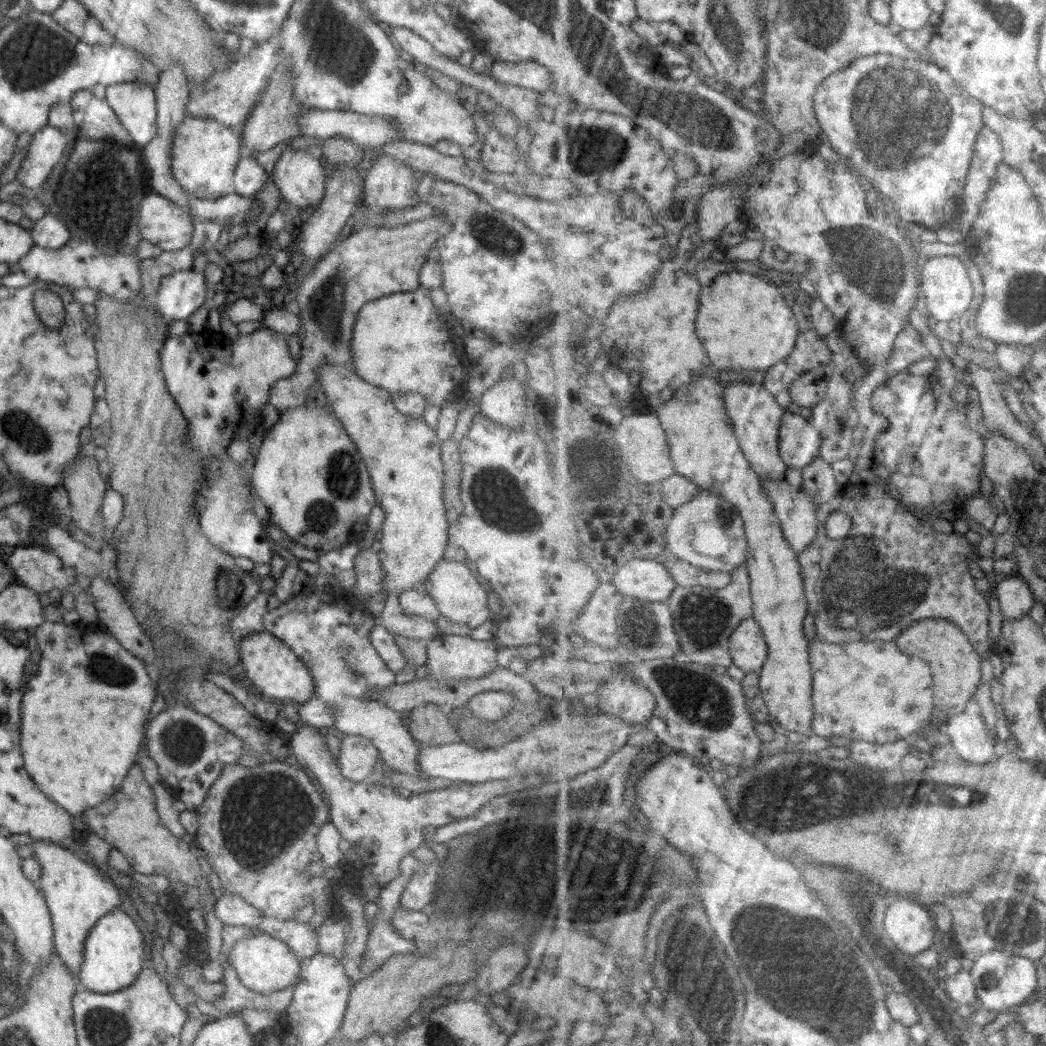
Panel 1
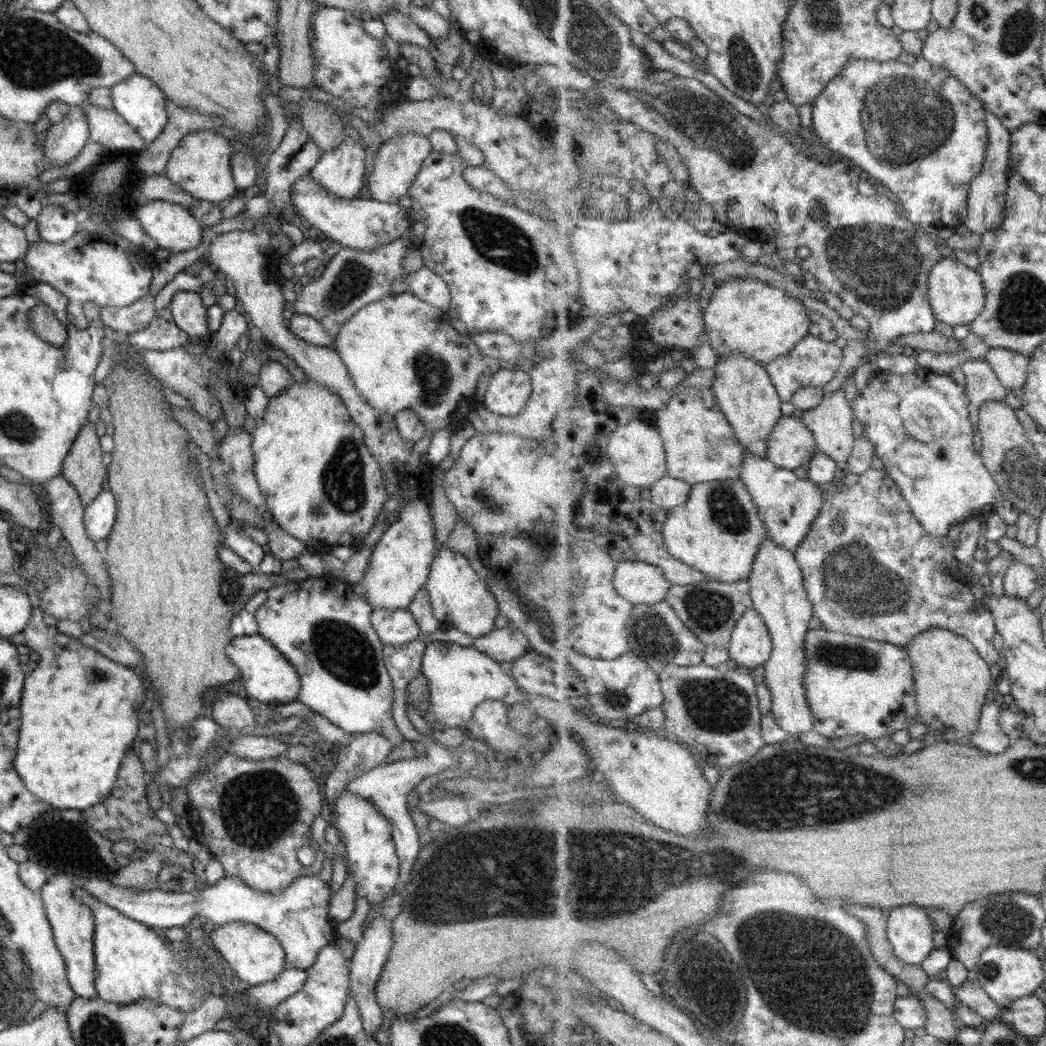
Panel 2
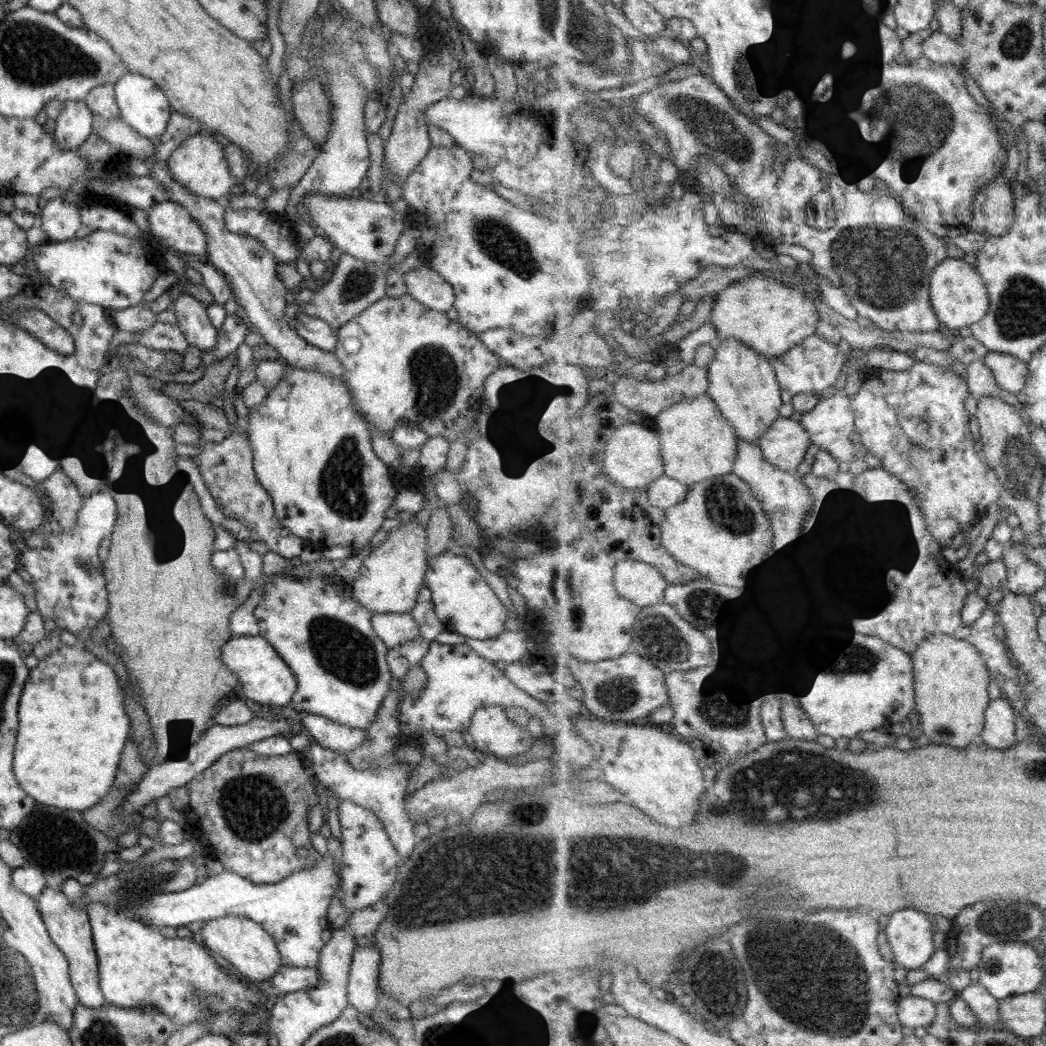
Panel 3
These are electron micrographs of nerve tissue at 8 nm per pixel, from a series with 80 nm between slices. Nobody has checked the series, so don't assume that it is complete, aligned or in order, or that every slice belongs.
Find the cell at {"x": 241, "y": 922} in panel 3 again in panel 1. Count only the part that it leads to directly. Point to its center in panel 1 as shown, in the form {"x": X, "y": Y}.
{"x": 265, "y": 965}

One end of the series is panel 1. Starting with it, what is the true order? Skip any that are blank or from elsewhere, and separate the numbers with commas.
1, 2, 3

